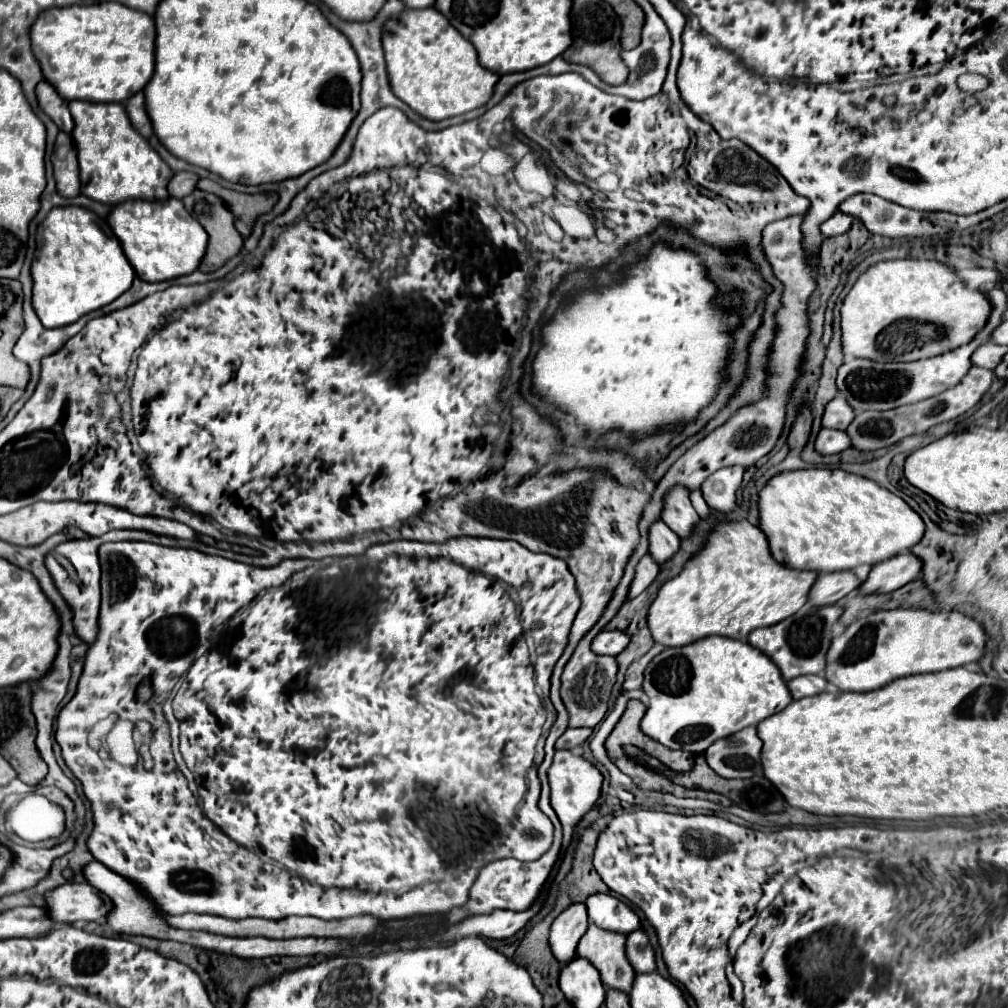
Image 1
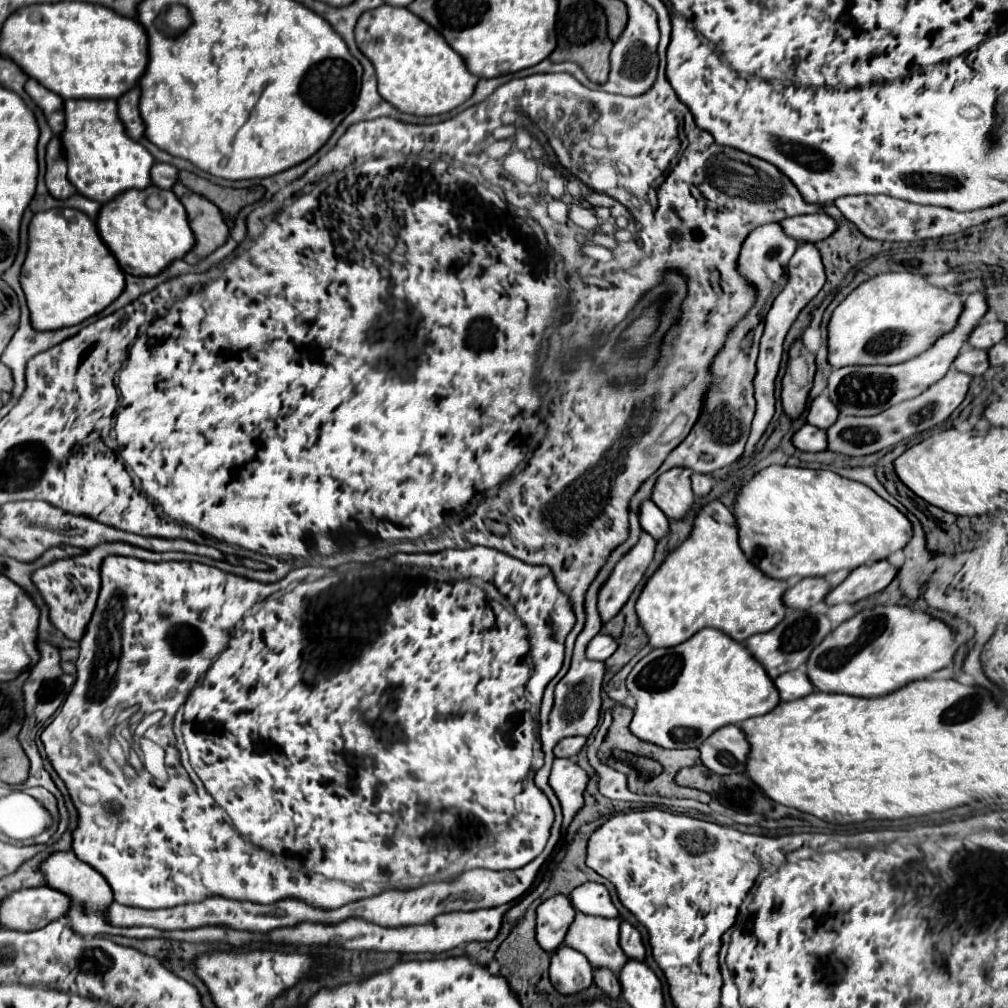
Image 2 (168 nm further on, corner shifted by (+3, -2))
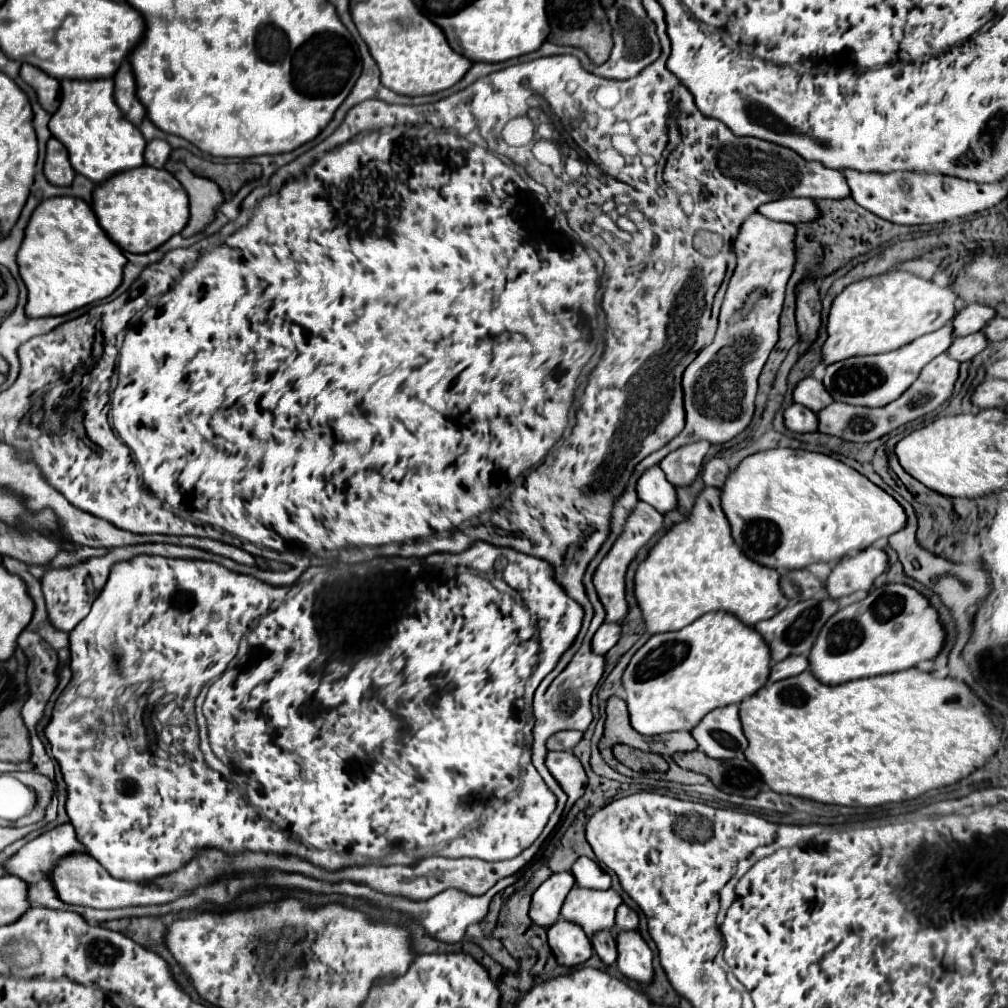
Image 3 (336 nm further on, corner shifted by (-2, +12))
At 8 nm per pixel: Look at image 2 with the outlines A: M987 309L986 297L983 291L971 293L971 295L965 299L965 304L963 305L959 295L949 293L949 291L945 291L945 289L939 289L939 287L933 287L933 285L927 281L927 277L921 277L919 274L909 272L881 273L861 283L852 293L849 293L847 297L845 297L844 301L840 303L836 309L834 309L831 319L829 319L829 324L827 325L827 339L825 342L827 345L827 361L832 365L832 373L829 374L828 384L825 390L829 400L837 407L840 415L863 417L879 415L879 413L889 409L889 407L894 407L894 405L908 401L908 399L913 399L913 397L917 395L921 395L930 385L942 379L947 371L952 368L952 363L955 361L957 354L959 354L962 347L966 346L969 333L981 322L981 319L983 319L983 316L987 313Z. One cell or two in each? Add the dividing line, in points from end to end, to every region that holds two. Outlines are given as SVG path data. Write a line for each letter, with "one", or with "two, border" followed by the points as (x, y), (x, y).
A: two, border (963, 305), (953, 328), (927, 349), (907, 360), (895, 364), (847, 365), (832, 368)

